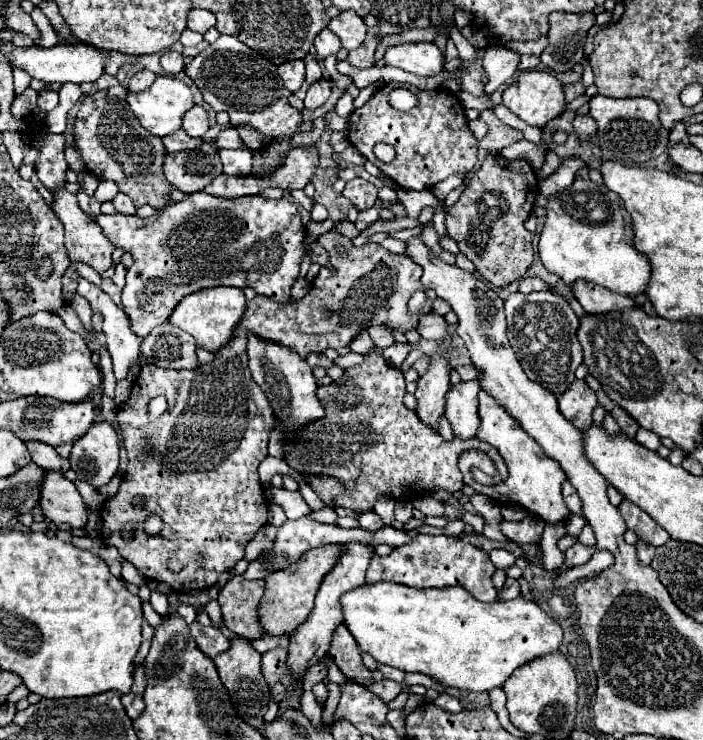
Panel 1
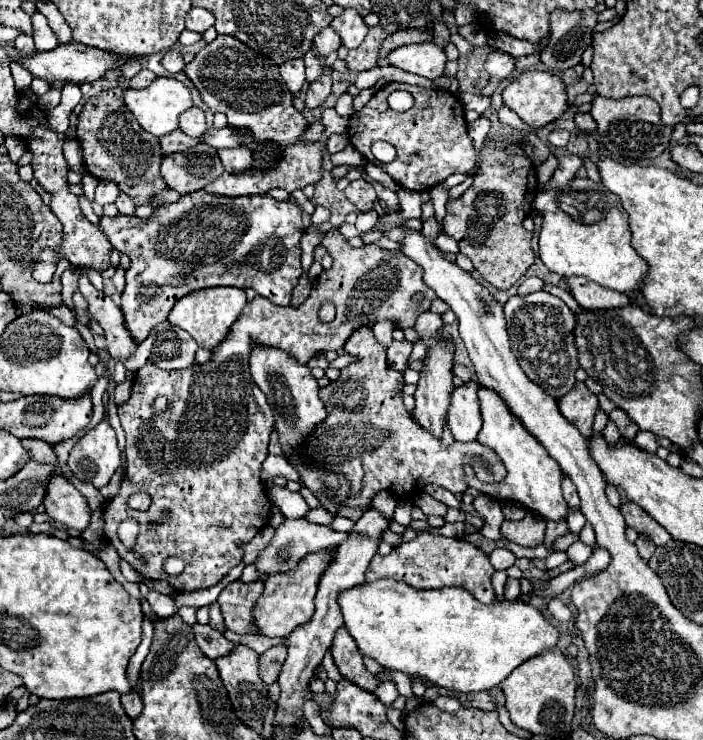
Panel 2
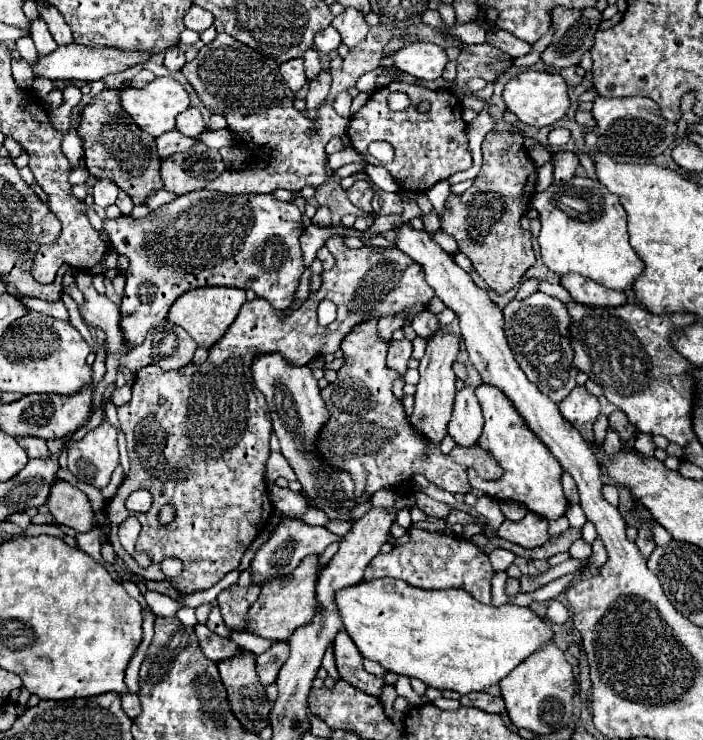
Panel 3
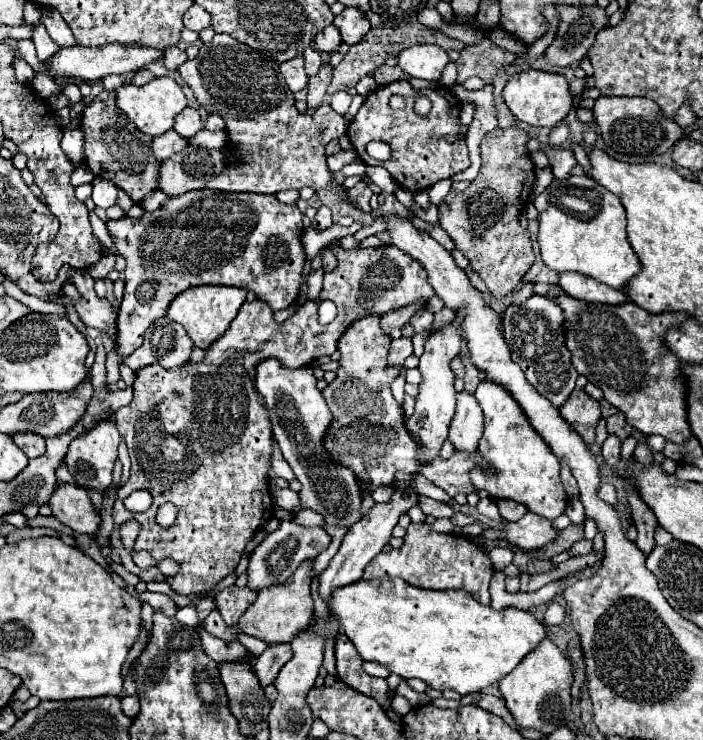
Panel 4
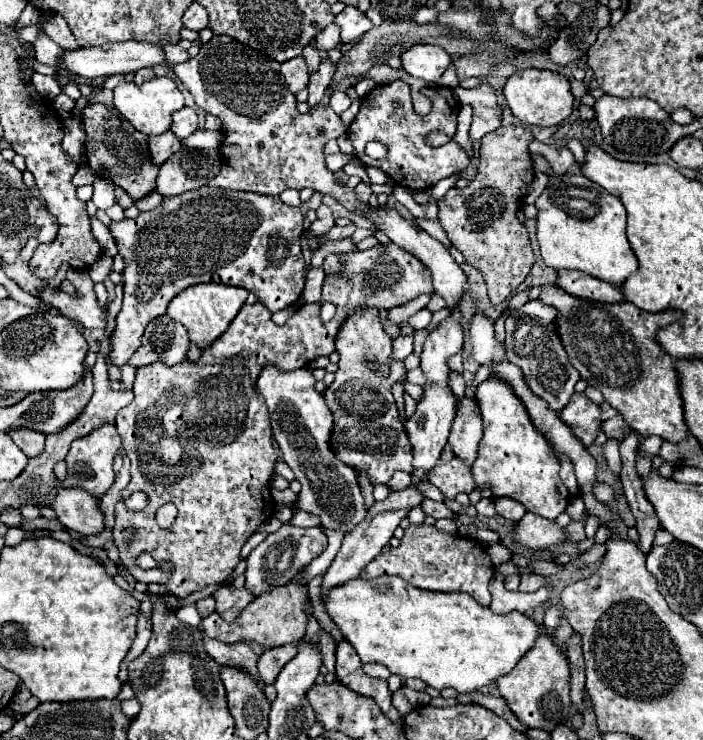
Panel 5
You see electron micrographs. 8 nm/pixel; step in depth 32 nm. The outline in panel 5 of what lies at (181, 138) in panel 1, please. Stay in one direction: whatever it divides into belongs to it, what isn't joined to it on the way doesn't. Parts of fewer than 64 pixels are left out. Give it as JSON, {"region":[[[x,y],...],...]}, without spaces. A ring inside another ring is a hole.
{"region":[[[170,130],[160,136],[148,136],[148,152],[156,166],[164,164],[170,158],[170,154],[180,150],[180,146],[180,140]]]}

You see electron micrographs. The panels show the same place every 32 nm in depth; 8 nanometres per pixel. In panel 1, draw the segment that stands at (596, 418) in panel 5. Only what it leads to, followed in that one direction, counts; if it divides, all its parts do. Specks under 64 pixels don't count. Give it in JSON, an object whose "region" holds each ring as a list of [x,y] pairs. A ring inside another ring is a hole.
{"region":[[[576,380],[572,382],[572,388],[558,398],[558,406],[566,420],[570,420],[580,432],[586,432],[592,424],[592,412],[598,406],[598,400],[584,380]]]}

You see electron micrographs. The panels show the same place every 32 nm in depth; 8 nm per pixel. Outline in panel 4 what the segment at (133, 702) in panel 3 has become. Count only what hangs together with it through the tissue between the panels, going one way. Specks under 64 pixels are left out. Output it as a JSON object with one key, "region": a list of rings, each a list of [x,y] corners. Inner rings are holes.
{"region":[[[128,696],[128,698],[122,698],[122,712],[124,712],[128,718],[134,718],[134,716],[140,712],[140,704],[138,704],[138,698],[136,698],[136,696]]]}

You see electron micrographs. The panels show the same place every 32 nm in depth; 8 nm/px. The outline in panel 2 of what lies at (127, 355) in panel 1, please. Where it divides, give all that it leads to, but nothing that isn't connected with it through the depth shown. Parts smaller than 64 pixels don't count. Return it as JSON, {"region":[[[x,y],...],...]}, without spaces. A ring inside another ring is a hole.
{"region":[[[80,274],[80,280],[78,280],[78,288],[80,288],[82,296],[88,302],[88,318],[90,318],[90,322],[96,320],[104,330],[104,336],[108,340],[106,350],[116,360],[114,380],[116,380],[116,384],[122,384],[122,380],[126,380],[124,360],[136,350],[138,344],[132,342],[132,338],[128,336],[128,330],[124,328],[124,314],[120,312],[120,308],[104,292],[98,292],[90,284],[90,280],[86,276],[82,276],[82,274]]]}

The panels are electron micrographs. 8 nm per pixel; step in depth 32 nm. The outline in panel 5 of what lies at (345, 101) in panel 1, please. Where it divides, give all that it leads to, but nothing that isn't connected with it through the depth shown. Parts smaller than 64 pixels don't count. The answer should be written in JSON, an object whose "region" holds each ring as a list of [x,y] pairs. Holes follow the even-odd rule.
{"region":[[[336,91],[332,94],[332,98],[330,98],[330,106],[334,108],[334,112],[336,114],[342,114],[342,112],[346,111],[351,105],[352,100],[346,94],[346,92]]]}

